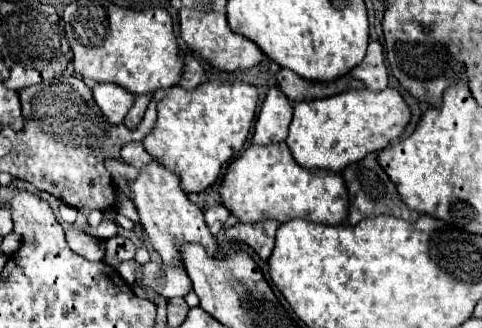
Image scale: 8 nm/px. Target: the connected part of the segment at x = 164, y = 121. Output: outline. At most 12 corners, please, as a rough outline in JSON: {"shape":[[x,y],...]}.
{"shape":[[174,85],[142,141],[186,193],[244,147],[256,87]]}

